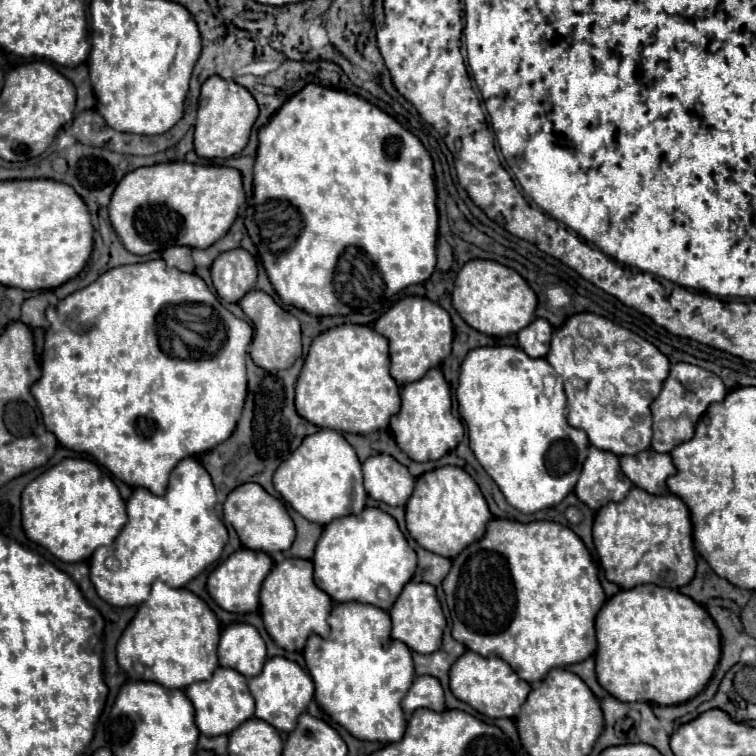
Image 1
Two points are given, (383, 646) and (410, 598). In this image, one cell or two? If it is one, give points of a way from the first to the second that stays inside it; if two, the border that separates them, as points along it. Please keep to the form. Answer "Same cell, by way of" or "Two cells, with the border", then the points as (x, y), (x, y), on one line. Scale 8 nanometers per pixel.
Two cells, with the border (388, 611), (392, 621), (391, 639), (403, 642), (413, 653)

